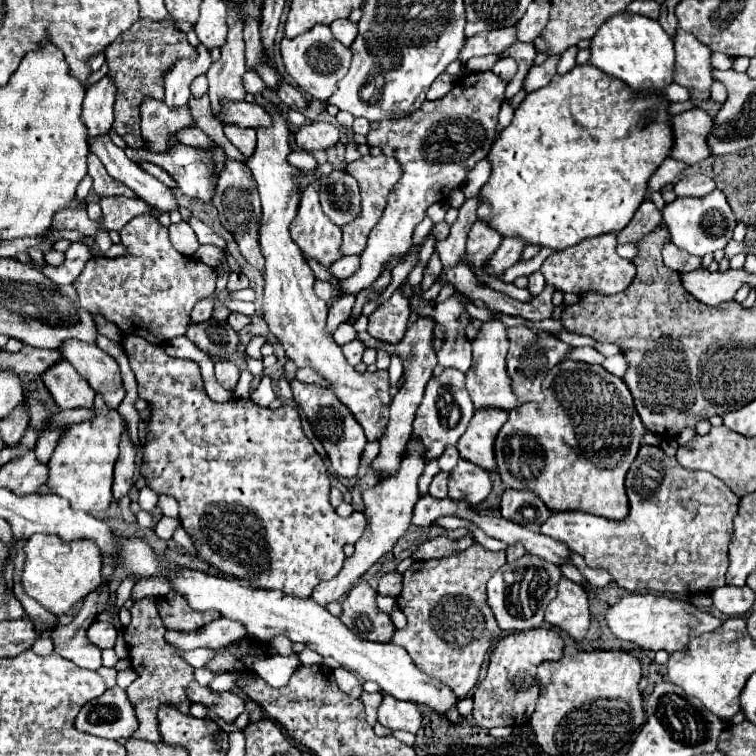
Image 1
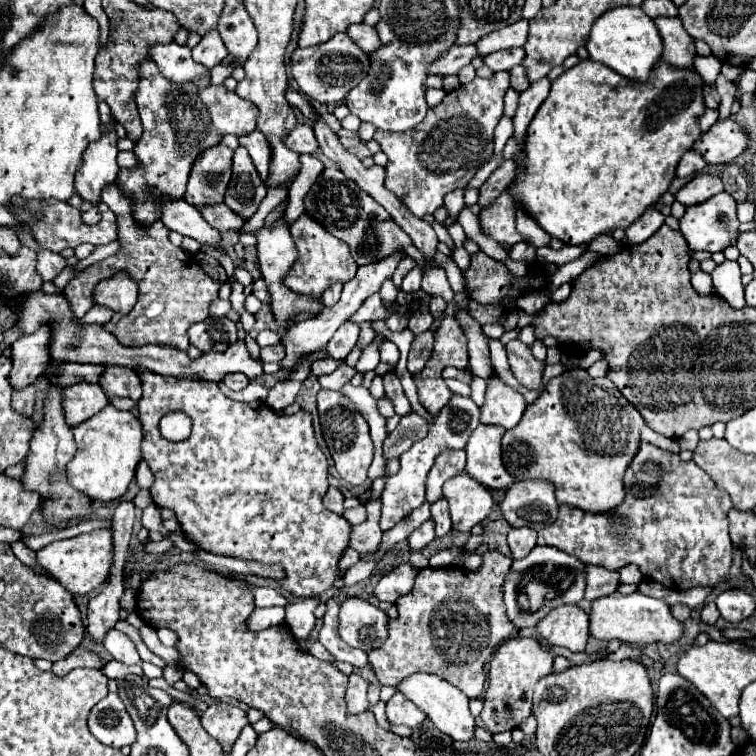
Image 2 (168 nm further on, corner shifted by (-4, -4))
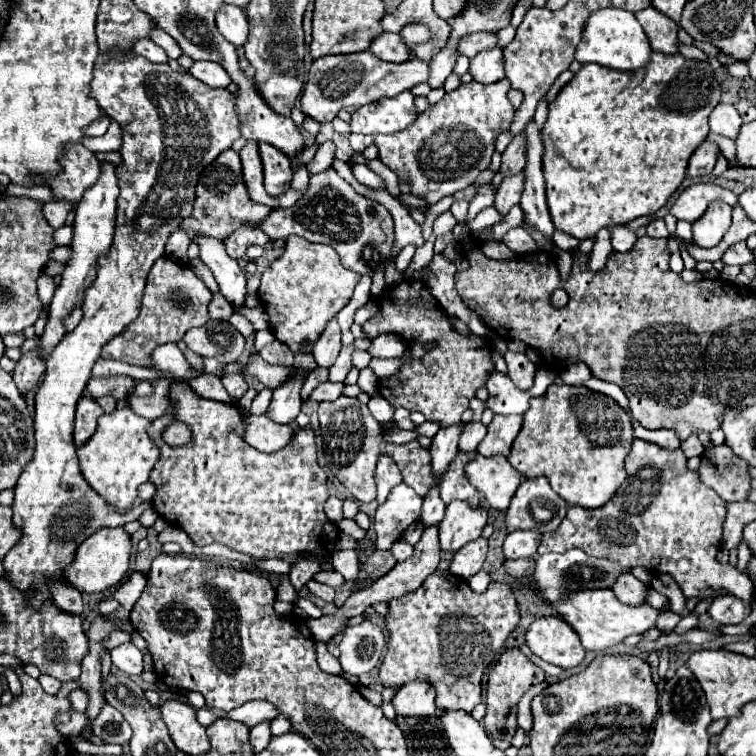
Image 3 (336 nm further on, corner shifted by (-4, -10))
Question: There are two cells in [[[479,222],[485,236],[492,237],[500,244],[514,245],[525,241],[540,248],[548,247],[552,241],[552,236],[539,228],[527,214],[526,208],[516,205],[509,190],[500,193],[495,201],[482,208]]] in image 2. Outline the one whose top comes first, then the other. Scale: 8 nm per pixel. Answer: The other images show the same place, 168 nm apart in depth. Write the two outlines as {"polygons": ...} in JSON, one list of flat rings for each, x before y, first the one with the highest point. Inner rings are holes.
{"polygons":[[[509,190,500,193,495,201,482,208,479,222,485,236,492,237,500,244,505,242,514,245,523,241,516,229,516,208,518,205,513,201]],[[518,206,516,208,516,229,519,236,522,236,522,240,526,243,533,245,533,247,548,247,552,236,549,233,543,232,536,224,535,220,527,214,526,208]]]}

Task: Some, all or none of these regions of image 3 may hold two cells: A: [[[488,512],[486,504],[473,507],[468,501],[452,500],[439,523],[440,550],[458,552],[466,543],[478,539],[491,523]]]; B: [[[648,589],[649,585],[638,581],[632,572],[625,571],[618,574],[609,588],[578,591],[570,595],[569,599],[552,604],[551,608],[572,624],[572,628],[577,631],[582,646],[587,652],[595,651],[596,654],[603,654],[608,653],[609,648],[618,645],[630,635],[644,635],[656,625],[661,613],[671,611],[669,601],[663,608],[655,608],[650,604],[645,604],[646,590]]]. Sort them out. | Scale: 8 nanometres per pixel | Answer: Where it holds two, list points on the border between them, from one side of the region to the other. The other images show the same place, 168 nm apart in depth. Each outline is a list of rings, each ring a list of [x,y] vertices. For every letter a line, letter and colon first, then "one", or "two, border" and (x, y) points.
A: one
B: two, border (609, 588), (622, 602), (644, 604)

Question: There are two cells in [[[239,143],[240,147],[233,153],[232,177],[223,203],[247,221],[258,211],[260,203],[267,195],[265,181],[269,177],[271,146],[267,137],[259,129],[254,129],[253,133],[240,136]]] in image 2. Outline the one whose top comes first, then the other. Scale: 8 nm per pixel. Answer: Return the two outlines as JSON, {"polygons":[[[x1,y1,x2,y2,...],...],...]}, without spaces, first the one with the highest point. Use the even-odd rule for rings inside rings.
{"polygons":[[[254,129,253,133,240,136,239,143,250,154,262,181,266,181,271,163,271,146,267,137,259,129]],[[240,146,233,153,232,177,226,190,224,204,235,213,250,219,267,195,267,186,246,148]]]}

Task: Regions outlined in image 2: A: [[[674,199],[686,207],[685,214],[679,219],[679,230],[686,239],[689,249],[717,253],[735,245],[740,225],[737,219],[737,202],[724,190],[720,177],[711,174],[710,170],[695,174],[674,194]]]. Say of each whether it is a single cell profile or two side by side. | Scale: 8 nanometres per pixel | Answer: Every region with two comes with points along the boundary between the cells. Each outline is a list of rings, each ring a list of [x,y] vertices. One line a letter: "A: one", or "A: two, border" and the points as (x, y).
A: two, border (725, 190), (713, 194), (702, 202), (691, 204), (686, 208)

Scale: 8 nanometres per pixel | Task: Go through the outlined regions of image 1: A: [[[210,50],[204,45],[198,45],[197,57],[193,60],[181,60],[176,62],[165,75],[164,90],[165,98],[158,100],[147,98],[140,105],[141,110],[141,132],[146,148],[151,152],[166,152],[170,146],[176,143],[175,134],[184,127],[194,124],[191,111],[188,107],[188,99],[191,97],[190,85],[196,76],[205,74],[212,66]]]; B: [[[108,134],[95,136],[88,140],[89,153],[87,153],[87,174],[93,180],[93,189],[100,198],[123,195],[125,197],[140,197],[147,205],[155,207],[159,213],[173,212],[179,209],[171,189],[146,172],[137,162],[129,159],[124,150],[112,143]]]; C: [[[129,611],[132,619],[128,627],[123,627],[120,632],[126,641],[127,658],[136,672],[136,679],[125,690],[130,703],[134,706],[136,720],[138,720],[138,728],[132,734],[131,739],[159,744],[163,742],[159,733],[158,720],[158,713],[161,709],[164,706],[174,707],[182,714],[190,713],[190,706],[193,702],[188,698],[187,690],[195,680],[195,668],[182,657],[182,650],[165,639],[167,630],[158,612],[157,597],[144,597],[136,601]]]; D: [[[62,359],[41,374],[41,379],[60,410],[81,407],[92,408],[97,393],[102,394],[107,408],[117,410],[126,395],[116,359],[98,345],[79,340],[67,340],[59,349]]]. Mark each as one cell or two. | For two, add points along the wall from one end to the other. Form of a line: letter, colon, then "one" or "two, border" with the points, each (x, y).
A: two, border (163, 100), (171, 107), (187, 106)
B: two, border (89, 153), (91, 152), (100, 161), (111, 176), (125, 184), (137, 195)
C: one
D: two, border (62, 358), (80, 374), (97, 392)

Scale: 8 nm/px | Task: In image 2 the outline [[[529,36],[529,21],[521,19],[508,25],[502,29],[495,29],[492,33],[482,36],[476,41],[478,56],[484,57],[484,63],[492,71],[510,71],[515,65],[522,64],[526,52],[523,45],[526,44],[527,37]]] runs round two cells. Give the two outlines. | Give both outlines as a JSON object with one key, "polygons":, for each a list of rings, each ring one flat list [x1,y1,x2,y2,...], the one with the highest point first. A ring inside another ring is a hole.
{"polygons":[[[521,19,502,29,495,29,492,33,482,36,476,41,478,56,486,57,501,49,523,47,529,36,529,21]],[[523,47,501,49,501,51,495,51,484,57,484,63,492,71,510,71,515,65,522,64,522,60,526,56,526,52]]]}

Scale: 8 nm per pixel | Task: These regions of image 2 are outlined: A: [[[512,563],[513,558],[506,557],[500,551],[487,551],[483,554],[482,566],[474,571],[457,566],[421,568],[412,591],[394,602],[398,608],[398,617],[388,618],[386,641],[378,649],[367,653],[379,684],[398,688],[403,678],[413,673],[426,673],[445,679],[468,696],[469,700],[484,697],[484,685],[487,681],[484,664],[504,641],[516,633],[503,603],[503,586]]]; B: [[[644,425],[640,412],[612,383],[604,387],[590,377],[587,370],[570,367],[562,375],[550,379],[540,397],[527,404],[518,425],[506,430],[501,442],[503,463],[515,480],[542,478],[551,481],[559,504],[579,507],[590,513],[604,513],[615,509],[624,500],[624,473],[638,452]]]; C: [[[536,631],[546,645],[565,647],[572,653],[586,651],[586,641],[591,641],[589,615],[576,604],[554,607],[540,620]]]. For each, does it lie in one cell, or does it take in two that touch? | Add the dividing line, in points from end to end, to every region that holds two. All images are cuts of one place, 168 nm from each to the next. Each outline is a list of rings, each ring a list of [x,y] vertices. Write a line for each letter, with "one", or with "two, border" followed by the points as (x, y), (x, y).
A: one
B: one
C: one

